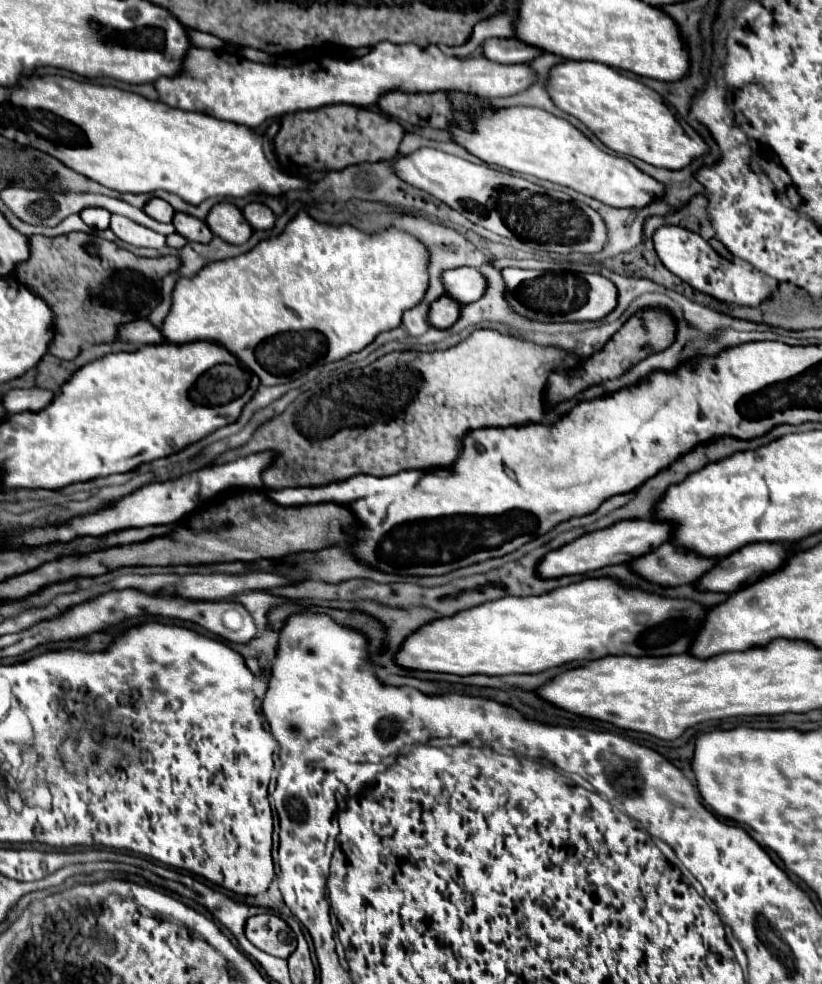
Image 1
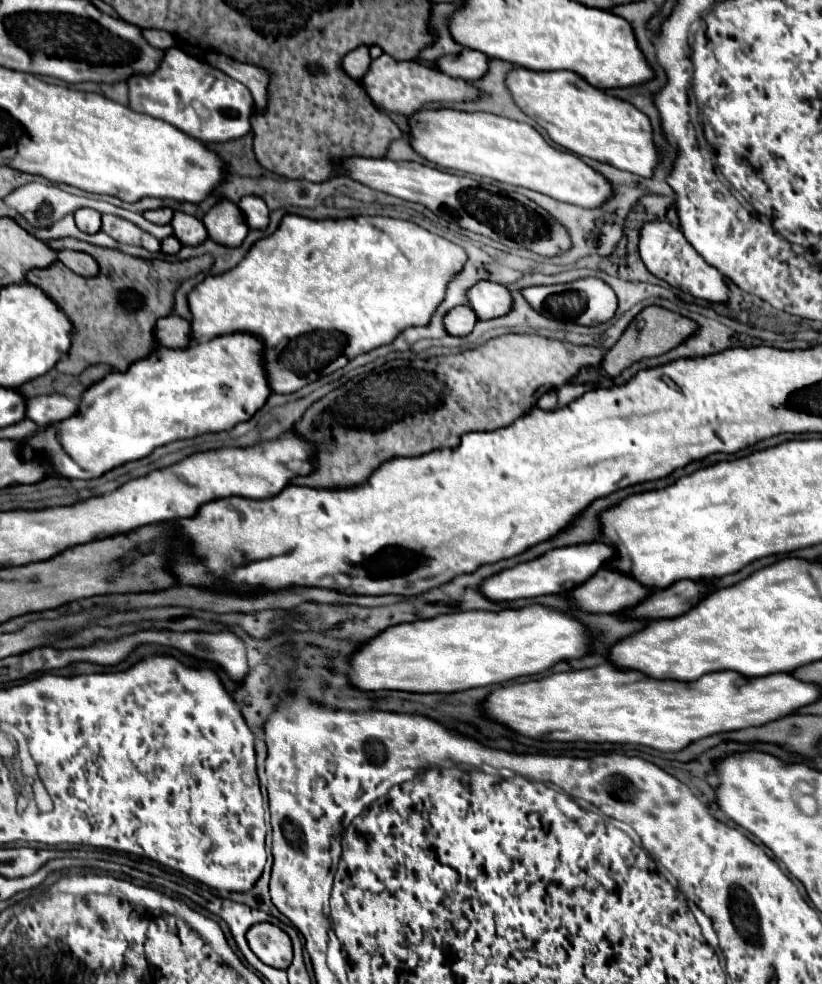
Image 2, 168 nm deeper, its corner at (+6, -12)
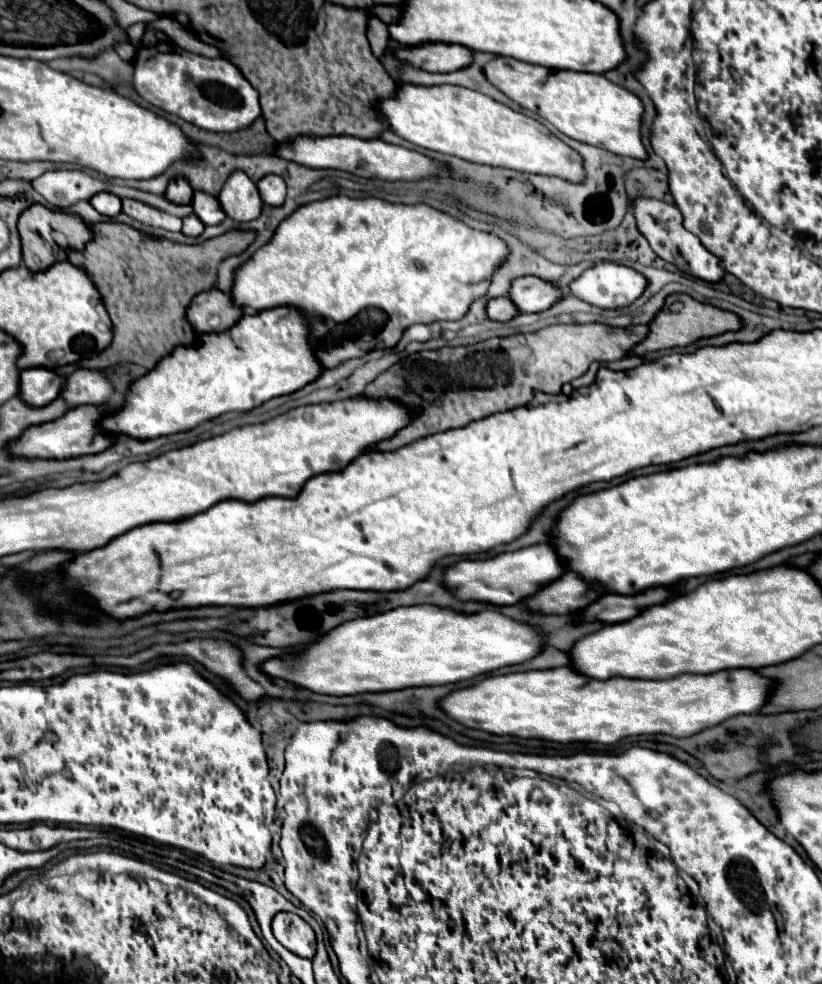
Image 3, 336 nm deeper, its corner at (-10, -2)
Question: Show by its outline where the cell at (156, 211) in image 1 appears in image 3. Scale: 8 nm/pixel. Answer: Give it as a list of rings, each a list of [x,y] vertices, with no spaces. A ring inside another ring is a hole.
[[[176,177],[168,183],[168,189],[166,189],[166,197],[174,203],[180,203],[180,205],[186,205],[192,201],[192,193],[194,189],[188,185],[188,181],[184,181],[184,177]]]

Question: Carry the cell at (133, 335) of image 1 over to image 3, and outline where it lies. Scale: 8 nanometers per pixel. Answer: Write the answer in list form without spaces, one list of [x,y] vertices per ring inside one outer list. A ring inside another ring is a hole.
[[[210,289],[194,297],[188,307],[188,321],[196,331],[212,333],[230,329],[244,315],[242,307],[230,301],[230,295],[220,289]]]

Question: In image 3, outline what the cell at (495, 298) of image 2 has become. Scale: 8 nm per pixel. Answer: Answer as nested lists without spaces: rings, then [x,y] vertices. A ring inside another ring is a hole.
[[[520,277],[512,283],[510,299],[522,313],[540,313],[562,299],[556,283],[540,277]]]

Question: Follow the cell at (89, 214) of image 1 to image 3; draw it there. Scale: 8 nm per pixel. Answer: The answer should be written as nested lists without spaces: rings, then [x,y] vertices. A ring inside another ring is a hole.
[[[96,193],[96,197],[90,199],[92,207],[108,217],[114,217],[120,213],[120,197],[112,195],[112,193]]]

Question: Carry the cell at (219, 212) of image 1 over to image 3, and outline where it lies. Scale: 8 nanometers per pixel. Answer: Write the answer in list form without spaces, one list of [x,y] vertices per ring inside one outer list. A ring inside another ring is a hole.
[[[244,171],[230,173],[224,189],[218,195],[218,201],[224,213],[240,223],[256,219],[262,211],[262,199],[258,195],[256,183]]]

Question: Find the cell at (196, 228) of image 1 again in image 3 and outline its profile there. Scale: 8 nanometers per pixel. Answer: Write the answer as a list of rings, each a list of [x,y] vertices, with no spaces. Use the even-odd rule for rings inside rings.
[[[194,191],[192,207],[194,207],[194,213],[200,217],[200,221],[204,225],[218,225],[226,217],[226,213],[222,211],[218,199],[208,195],[208,193],[204,193],[204,191]]]

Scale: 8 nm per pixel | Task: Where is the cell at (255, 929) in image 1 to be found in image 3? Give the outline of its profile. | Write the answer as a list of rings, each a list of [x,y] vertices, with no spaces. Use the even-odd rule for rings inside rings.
[[[278,913],[272,921],[274,937],[292,953],[312,959],[316,953],[316,937],[312,927],[296,913]]]

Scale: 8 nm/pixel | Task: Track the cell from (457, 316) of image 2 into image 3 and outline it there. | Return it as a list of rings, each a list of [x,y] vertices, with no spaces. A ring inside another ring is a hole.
[[[498,297],[498,299],[492,299],[486,307],[486,313],[490,319],[494,321],[510,321],[514,319],[516,315],[520,315],[518,307],[512,303],[510,297]]]

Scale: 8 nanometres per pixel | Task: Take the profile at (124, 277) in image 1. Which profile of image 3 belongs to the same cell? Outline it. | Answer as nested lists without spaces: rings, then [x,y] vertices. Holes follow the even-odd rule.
[[[96,223],[92,229],[96,233],[94,241],[90,241],[82,251],[68,253],[68,261],[72,265],[86,269],[90,279],[98,287],[98,291],[108,307],[110,319],[114,323],[114,329],[112,329],[114,341],[100,355],[92,357],[88,361],[82,361],[82,367],[88,367],[88,369],[106,369],[120,361],[130,361],[130,363],[142,365],[146,369],[154,369],[156,361],[160,361],[160,357],[166,357],[168,353],[172,353],[172,349],[176,349],[180,345],[192,345],[192,341],[196,339],[196,333],[186,319],[186,309],[188,309],[190,301],[198,293],[208,291],[216,285],[218,267],[226,257],[242,253],[256,239],[254,231],[228,231],[220,237],[208,239],[200,245],[182,245],[182,243],[174,243],[170,239],[156,241],[126,223]]]

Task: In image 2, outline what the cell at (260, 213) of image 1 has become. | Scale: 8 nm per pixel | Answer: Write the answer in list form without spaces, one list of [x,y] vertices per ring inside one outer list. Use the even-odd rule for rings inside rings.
[[[242,197],[238,203],[240,211],[244,213],[244,219],[250,229],[264,229],[268,227],[268,207],[260,197]]]

